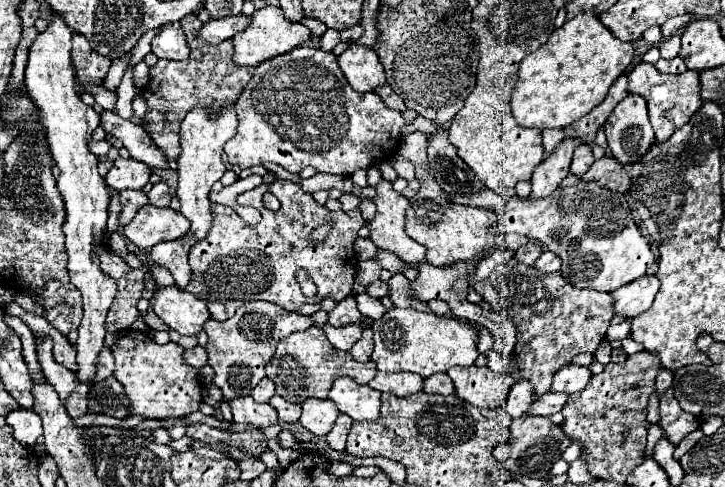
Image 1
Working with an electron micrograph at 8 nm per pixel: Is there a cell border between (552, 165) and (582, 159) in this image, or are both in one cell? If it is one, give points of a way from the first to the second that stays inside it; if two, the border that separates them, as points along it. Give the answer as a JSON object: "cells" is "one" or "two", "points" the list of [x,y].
{"cells":"two","points":[[570,175],[570,165],[575,148],[577,146],[583,145],[583,142]]}

